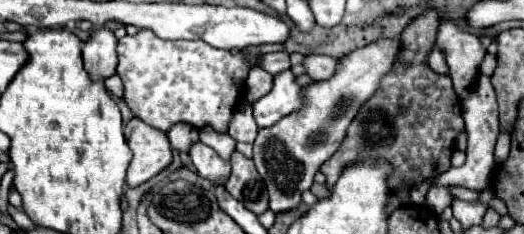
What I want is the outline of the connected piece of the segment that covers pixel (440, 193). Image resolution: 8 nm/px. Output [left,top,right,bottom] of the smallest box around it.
[427,186,453,216]

